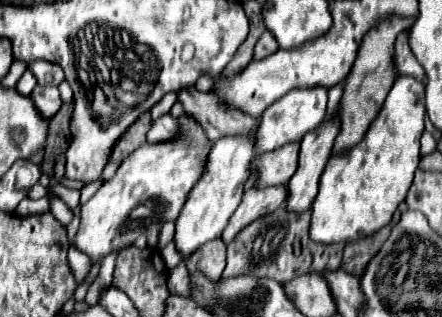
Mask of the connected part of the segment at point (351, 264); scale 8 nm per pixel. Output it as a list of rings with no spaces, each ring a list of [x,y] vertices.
[[[400,213],[394,215],[392,223],[382,227],[378,233],[374,233],[372,237],[368,239],[362,239],[362,241],[356,241],[356,243],[348,243],[346,249],[344,249],[344,259],[342,259],[342,269],[346,273],[354,273],[356,277],[362,277],[366,265],[370,263],[370,259],[380,251],[380,247],[384,245],[384,241],[388,239],[392,227],[398,223],[400,219]]]

